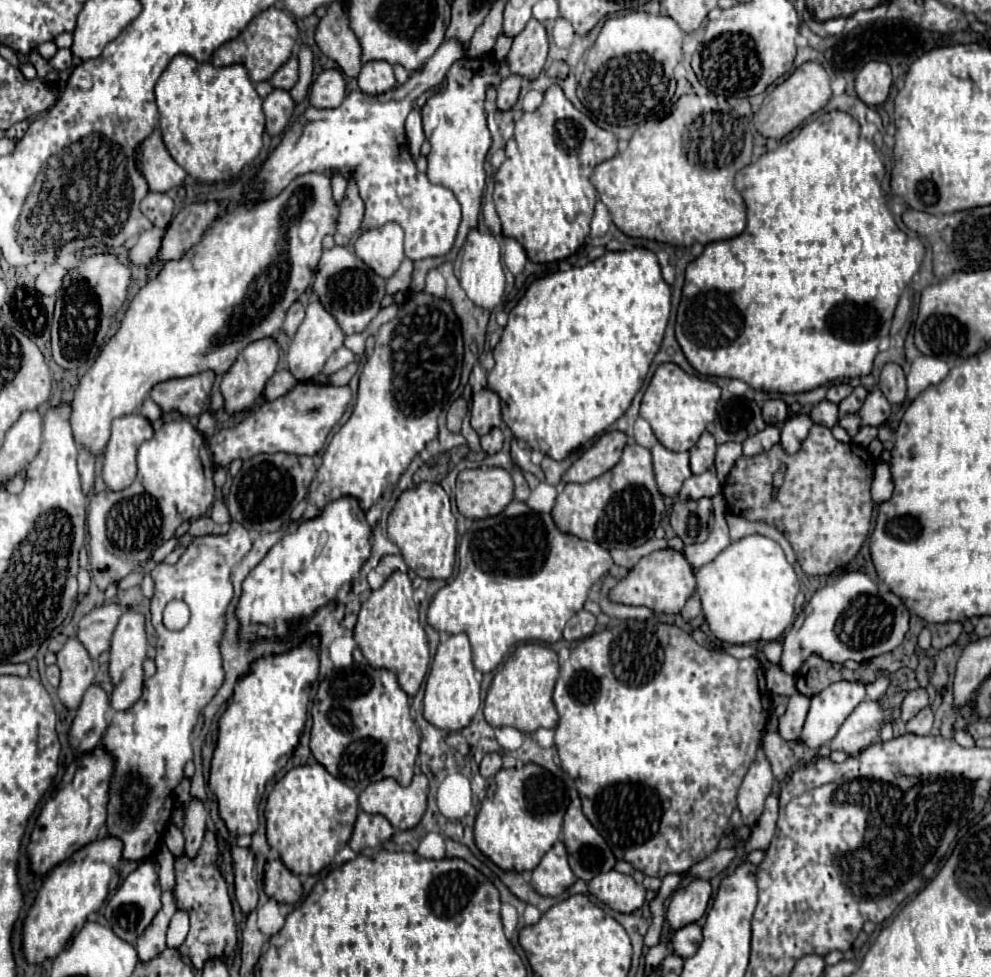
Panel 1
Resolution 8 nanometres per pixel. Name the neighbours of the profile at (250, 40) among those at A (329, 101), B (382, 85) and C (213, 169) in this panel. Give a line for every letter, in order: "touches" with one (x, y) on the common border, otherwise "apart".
A: apart
B: apart
C: touches (234, 63)

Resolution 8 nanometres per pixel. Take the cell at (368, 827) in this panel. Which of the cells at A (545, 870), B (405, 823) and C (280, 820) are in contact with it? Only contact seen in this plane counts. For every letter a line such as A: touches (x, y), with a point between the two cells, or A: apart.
A: apart
B: touches (384, 817)
C: touches (353, 827)

